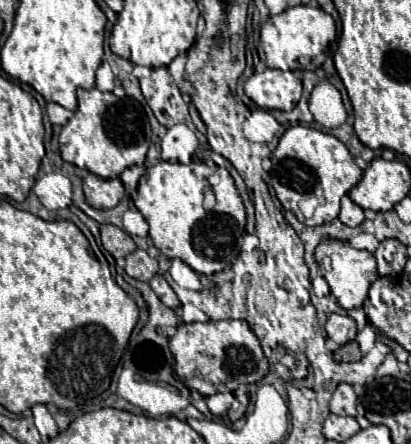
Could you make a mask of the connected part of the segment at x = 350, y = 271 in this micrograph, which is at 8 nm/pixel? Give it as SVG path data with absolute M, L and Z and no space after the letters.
M322 241L316 249L316 261L318 261L320 271L322 271L324 279L328 281L330 291L336 297L338 305L344 309L362 307L362 303L368 299L370 285L378 279L374 255L368 251L358 251L342 241Z

